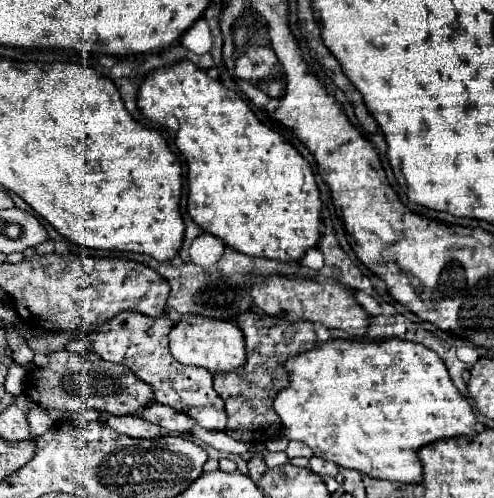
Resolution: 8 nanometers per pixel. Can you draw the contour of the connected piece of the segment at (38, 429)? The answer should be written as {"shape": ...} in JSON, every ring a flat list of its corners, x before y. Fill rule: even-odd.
{"shape":[[36,406,33,410,27,413,27,421,29,423,29,428,31,428,31,434,33,438,41,436,43,432,47,432,53,424,53,420,47,416,47,412,43,410,40,406]]}

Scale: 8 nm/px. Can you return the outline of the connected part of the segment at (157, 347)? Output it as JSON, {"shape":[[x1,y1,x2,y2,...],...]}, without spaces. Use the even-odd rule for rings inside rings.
{"shape":[[121,312,119,316,113,316,111,320,97,326,95,330,91,330,83,336,73,332,73,336,91,342,93,350,103,360,123,364,129,370,133,370,133,374,137,378,151,384,157,402,189,414,191,418,197,420,199,426,203,426,207,430,225,430,225,426,227,426,225,402,213,390,211,372,207,372,205,368,181,366,169,352,167,334,173,324,175,324,175,318,171,318,171,314,163,314,161,318,149,318,139,312]]}

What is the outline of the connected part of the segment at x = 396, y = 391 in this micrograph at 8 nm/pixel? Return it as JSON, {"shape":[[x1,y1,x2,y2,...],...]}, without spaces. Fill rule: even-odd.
{"shape":[[361,340,319,342,301,356,291,356,285,364,289,388,283,388,273,402,281,418,281,430,289,440,305,442,315,456,345,468,355,468,367,476,391,482,419,482,421,464,417,450,439,438,475,434,475,414,469,402,453,386,439,356,415,342,383,340,383,344]]}

